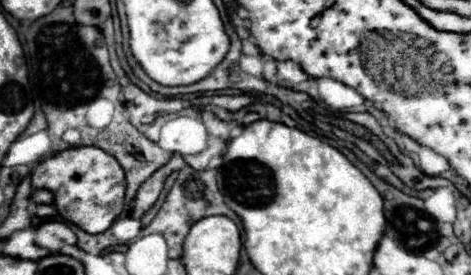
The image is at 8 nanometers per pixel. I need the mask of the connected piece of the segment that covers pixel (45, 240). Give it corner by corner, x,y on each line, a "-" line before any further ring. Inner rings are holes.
59,220
43,222
41,226
37,226
35,236
37,236
37,246
47,248
51,252
59,252
63,246
77,242
77,236
73,234
73,230

